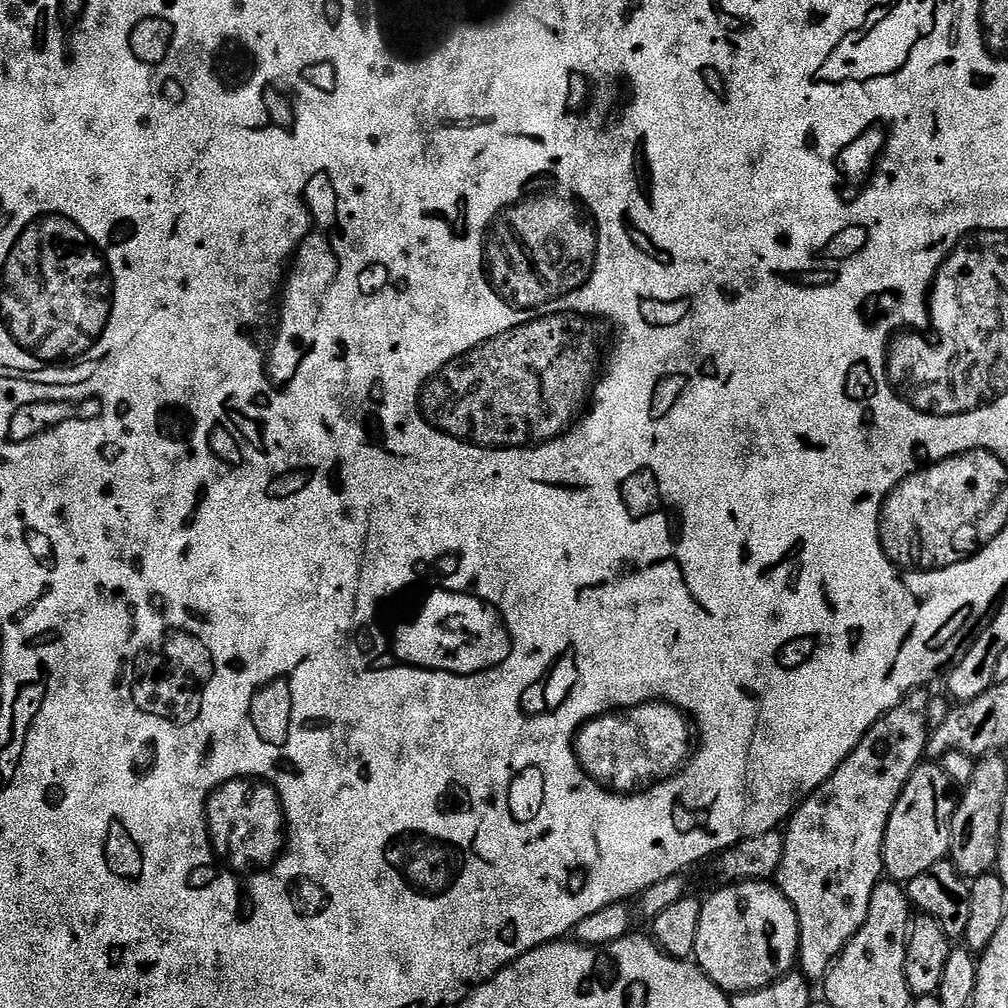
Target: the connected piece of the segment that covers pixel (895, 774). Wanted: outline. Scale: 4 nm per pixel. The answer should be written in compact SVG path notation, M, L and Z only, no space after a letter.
M924 690L912 692L898 706L894 706L894 710L890 710L878 722L874 722L874 726L864 735L862 742L858 742L856 749L848 755L846 762L842 762L842 766L838 766L838 770L834 770L834 774L830 778L826 778L826 782L822 782L822 786L818 790L814 790L808 797L801 802L799 808L788 817L786 827L783 829L784 849L782 850L782 862L779 870L776 871L774 883L779 888L782 895L788 899L794 906L794 910L798 914L798 926L800 927L800 954L798 957L798 971L801 976L806 977L809 982L823 981L828 972L832 969L832 964L840 957L840 951L848 945L850 938L854 938L854 934L858 934L858 930L862 930L862 926L866 922L866 914L870 910L870 894L874 894L874 886L880 883L885 875L884 871L884 835L886 834L886 826L890 822L890 814L894 810L894 806L898 802L898 798L902 794L902 790L906 786L906 782L910 778L910 774L914 774L914 770L925 759L926 749L928 746L928 737L930 729L928 727L928 702L929 693Z

